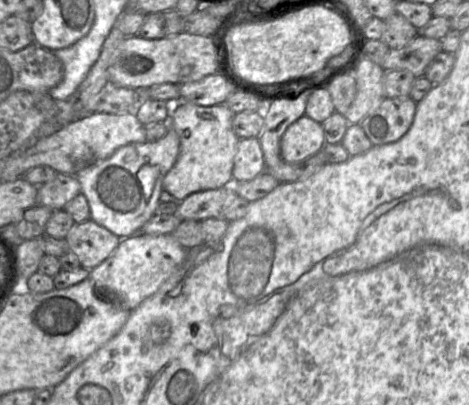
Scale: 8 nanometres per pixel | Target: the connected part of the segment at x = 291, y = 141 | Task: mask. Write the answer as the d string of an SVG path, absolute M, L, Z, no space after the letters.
M301 116L285 131L281 139L281 158L287 163L301 162L325 146L322 124Z

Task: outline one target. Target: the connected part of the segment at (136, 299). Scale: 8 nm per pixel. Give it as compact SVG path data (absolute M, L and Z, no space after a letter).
M137 233L121 239L116 250L90 270L89 278L93 280L99 295L132 311L182 266L186 256L187 249L172 234Z

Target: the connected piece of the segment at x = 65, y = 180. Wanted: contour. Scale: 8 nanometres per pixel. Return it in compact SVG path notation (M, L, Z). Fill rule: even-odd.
M58 173L52 181L38 186L37 205L60 210L80 193L81 185L75 175Z

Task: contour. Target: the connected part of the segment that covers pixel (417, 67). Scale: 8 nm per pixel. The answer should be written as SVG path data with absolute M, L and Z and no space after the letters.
M417 35L400 49L390 49L380 66L385 70L407 70L415 78L425 76L434 58L442 52L439 39Z

